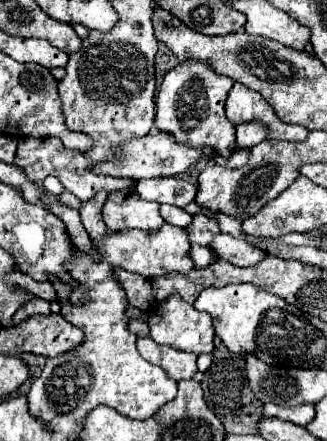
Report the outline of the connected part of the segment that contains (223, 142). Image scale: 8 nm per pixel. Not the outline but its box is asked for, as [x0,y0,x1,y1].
[155,61,235,157]

